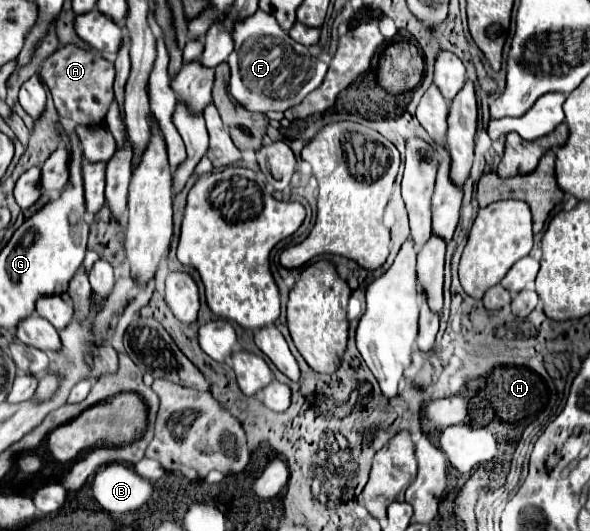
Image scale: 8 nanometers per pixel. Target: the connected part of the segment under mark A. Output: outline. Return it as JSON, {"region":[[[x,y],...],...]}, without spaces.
{"region":[[[73,44],[61,46],[55,50],[47,60],[39,66],[43,84],[49,88],[57,112],[63,118],[73,120],[81,126],[103,126],[107,108],[113,100],[113,80],[115,80],[115,68],[113,62],[105,60],[99,54],[93,54],[89,50],[81,50]]]}

